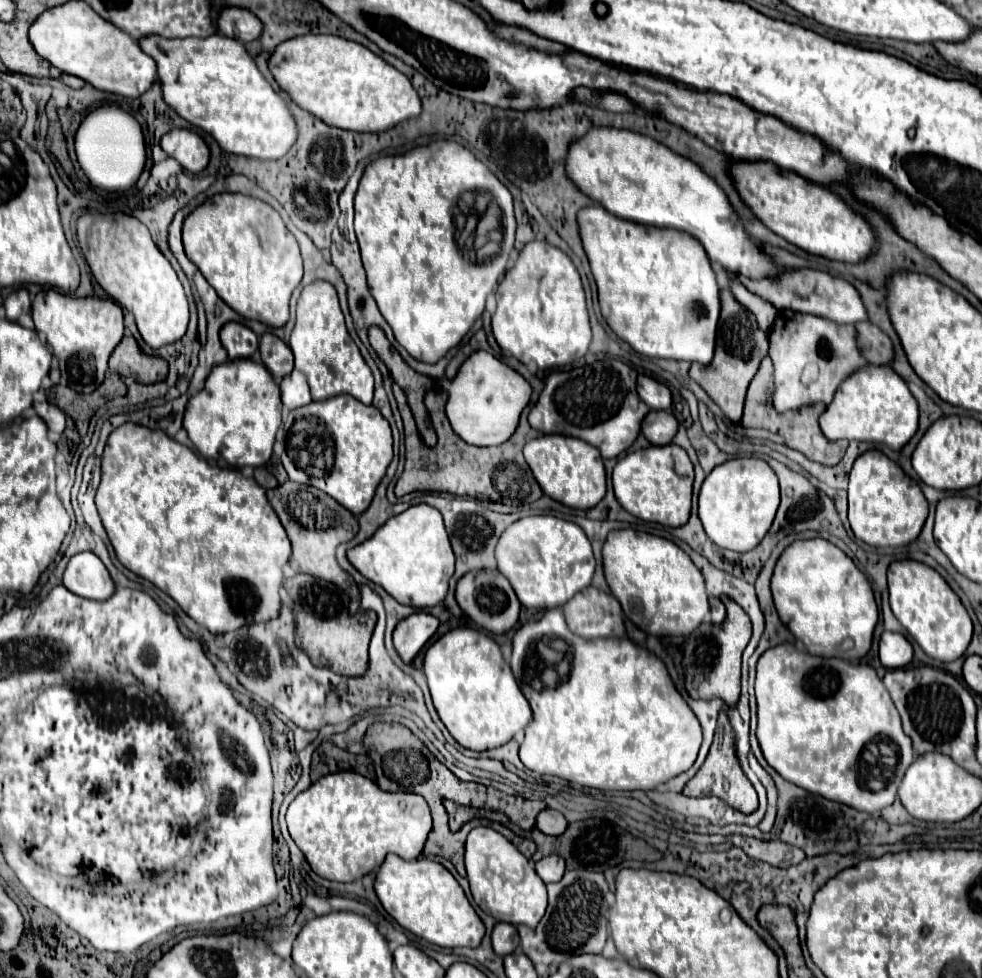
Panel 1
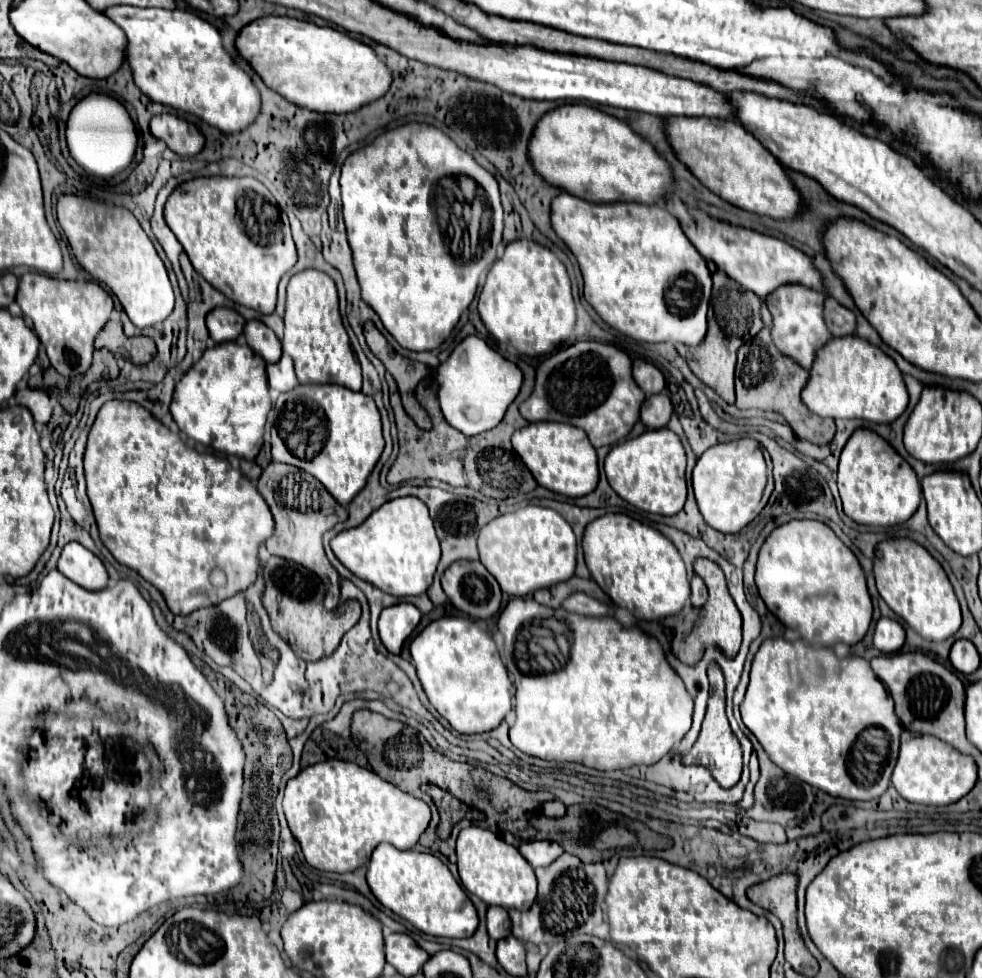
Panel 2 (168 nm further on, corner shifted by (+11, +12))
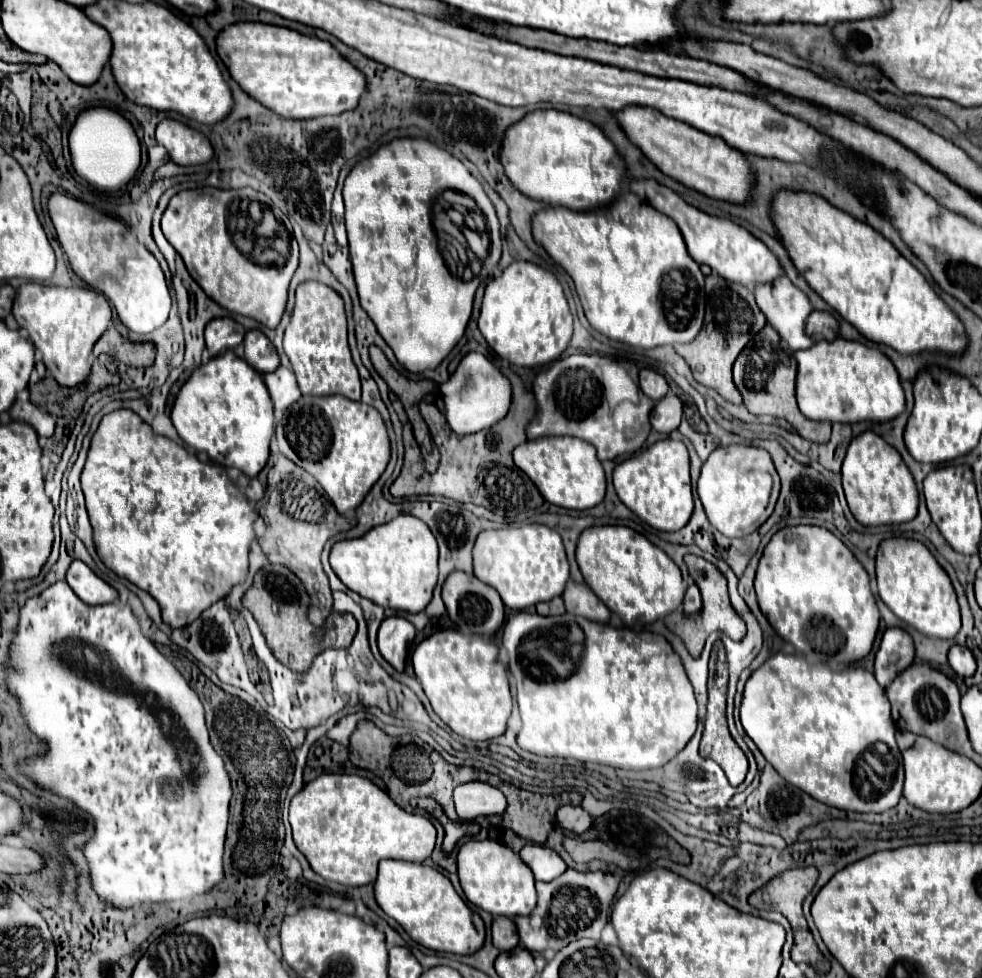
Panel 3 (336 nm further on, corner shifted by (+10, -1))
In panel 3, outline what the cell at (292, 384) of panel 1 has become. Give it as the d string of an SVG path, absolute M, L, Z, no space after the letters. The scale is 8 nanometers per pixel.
M279 367L277 371L265 375L265 385L269 389L275 407L289 407L301 397L295 381L295 373L291 369Z

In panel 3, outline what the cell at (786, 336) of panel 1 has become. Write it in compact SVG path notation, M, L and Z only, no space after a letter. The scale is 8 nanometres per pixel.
M787 277L777 279L777 283L771 283L769 287L757 287L755 299L757 299L759 309L765 313L767 323L779 331L783 343L787 343L789 349L793 349L793 351L795 349L809 349L815 345L815 341L805 331L805 323L807 323L807 317L811 315L813 307L809 303L807 295L799 287L795 287Z

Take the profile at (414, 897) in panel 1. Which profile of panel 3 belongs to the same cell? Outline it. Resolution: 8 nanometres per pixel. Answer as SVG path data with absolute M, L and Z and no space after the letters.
M383 859L379 861L379 875L373 889L379 907L391 919L395 919L413 941L427 949L455 955L471 955L485 941L483 919L467 907L451 881L433 867Z

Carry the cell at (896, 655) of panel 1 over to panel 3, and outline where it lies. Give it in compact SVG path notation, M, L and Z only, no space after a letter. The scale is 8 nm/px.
M887 629L883 633L877 657L875 657L875 677L881 687L887 687L893 681L893 675L903 671L913 663L913 639L903 629Z

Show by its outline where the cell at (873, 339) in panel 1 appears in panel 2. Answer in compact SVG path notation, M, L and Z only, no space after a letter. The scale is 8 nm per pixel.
M830 296L824 302L824 318L826 318L826 326L832 332L832 336L854 334L854 328L856 328L854 314Z

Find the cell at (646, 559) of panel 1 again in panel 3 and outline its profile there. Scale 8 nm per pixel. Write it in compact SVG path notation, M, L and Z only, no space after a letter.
M589 527L577 543L577 563L591 591L617 613L627 627L643 627L677 611L685 597L679 567L641 533L621 527Z

